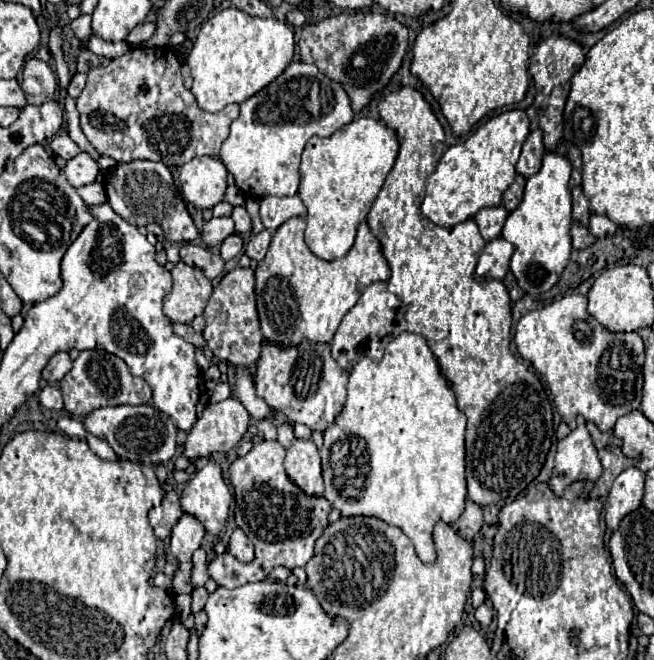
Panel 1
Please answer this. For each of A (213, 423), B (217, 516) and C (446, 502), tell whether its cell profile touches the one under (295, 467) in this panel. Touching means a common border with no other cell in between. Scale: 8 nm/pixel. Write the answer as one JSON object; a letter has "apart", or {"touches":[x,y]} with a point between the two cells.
{"A":"apart","B":"apart","C":{"touches":[321,472]}}

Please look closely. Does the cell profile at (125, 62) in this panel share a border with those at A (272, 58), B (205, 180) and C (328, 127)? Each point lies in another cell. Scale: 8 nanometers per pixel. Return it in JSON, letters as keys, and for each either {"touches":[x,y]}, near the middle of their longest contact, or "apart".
{"A":{"touches":[210,111]},"B":{"touches":[198,156]},"C":{"touches":[229,131]}}

